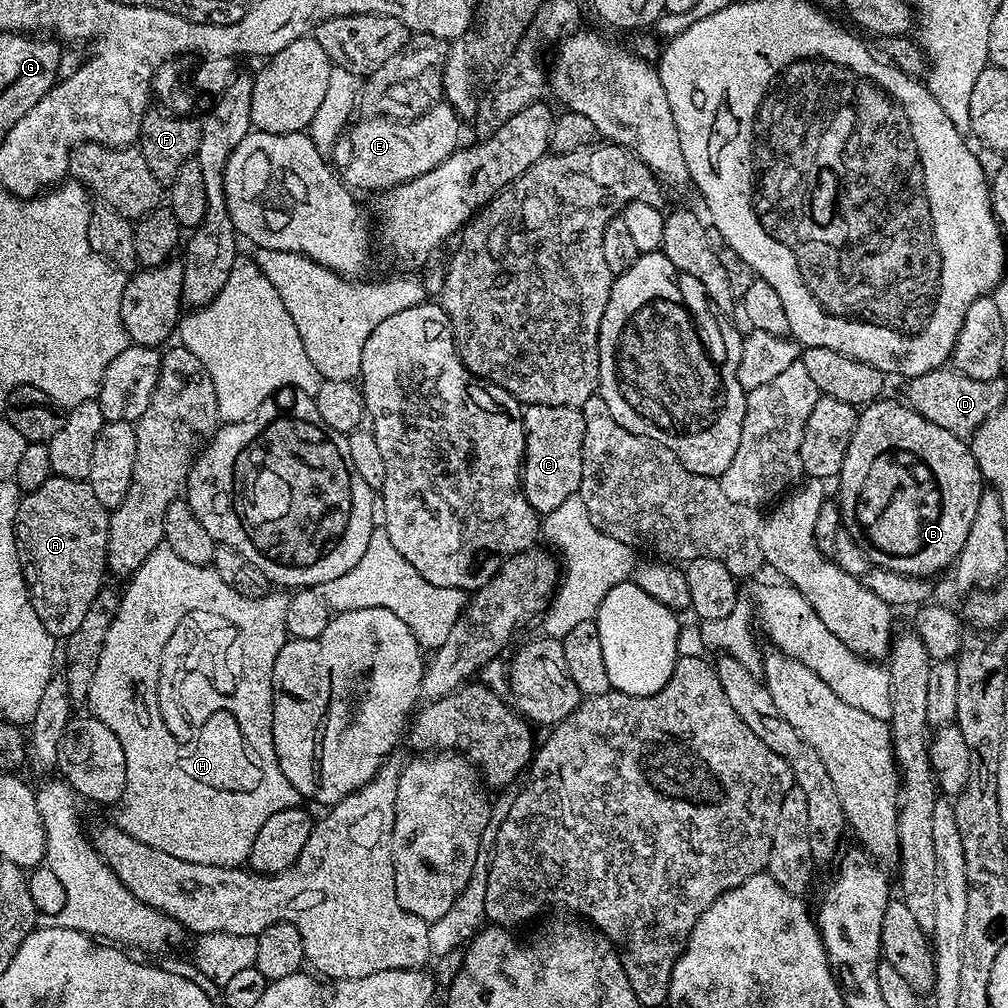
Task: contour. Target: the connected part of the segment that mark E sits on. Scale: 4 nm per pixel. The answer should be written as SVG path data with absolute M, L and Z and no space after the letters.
M447 102L429 104L424 113L413 120L390 120L386 116L358 120L347 133L346 144L348 140L352 149L348 152L348 161L342 164L343 182L352 190L365 188L376 194L386 188L396 188L437 168L461 143L462 117Z

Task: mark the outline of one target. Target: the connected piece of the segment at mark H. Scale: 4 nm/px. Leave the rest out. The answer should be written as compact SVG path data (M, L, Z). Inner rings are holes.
M162 543L156 547L142 562L142 566L136 571L135 576L127 581L128 589L123 589L118 606L118 614L110 622L110 630L106 634L106 642L102 646L102 658L98 658L98 670L94 670L92 685L88 691L86 701L91 715L96 716L106 724L117 735L121 742L121 753L126 758L126 790L124 798L119 805L120 813L114 817L114 823L130 838L142 842L146 846L154 846L158 850L166 850L166 854L174 854L174 858L182 858L186 862L198 862L199 864L213 864L214 866L226 866L235 868L243 865L247 861L250 850L254 846L254 838L258 838L258 830L262 830L262 825L266 823L266 818L270 814L278 814L278 810L295 808L301 803L302 797L294 786L282 774L282 768L278 766L278 758L274 750L274 730L272 729L272 671L274 662L282 650L286 639L284 631L284 615L286 614L286 596L283 591L272 590L263 596L245 596L238 589L232 588L222 578L218 578L216 569L209 566L190 566L190 562L182 562L174 550L170 550L168 545ZM194 608L194 612L204 618L208 624L206 636L200 636L200 632L190 638L194 652L200 648L204 654L214 656L214 674L216 682L222 690L234 690L234 692L216 692L216 694L194 694L196 698L180 698L180 696L170 696L170 694L154 694L154 682L156 682L156 668L158 668L158 658L164 640L168 638L170 630L174 628L176 620L180 618L180 612L186 612Z

